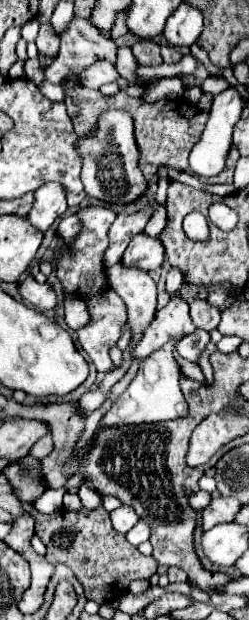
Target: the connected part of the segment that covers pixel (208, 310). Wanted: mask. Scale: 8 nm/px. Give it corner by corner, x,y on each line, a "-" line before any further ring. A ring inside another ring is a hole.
183,279
183,285
181,285
181,297
189,303
191,307
191,319
195,323
195,327
199,329
205,329
205,331
211,331
211,329
217,329
219,321
221,321
221,311
213,305
209,305
207,301
201,301
195,297
195,291
191,289
191,283
187,279

